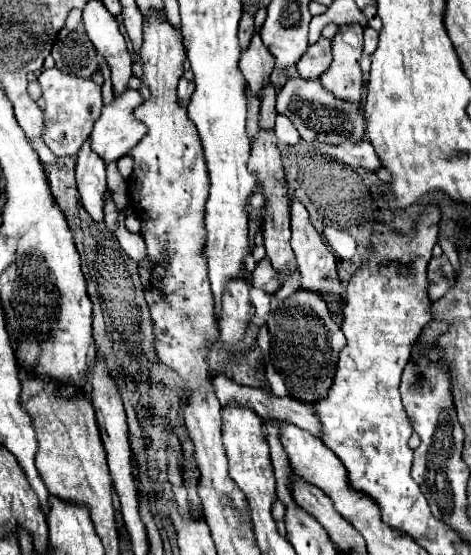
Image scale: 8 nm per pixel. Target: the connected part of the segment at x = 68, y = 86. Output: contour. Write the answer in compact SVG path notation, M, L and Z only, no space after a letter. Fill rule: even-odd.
M56 66L50 70L42 70L42 74L38 76L38 82L42 88L42 98L46 102L46 108L44 108L44 118L46 118L44 142L56 156L76 158L76 154L80 152L80 146L88 140L96 118L100 116L100 110L102 110L100 86L96 82L92 82L90 78L64 74Z

